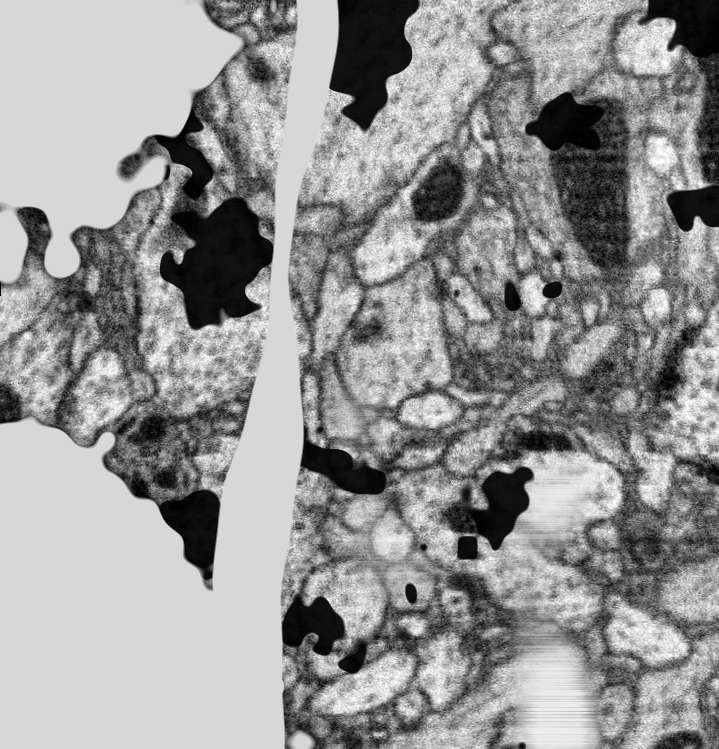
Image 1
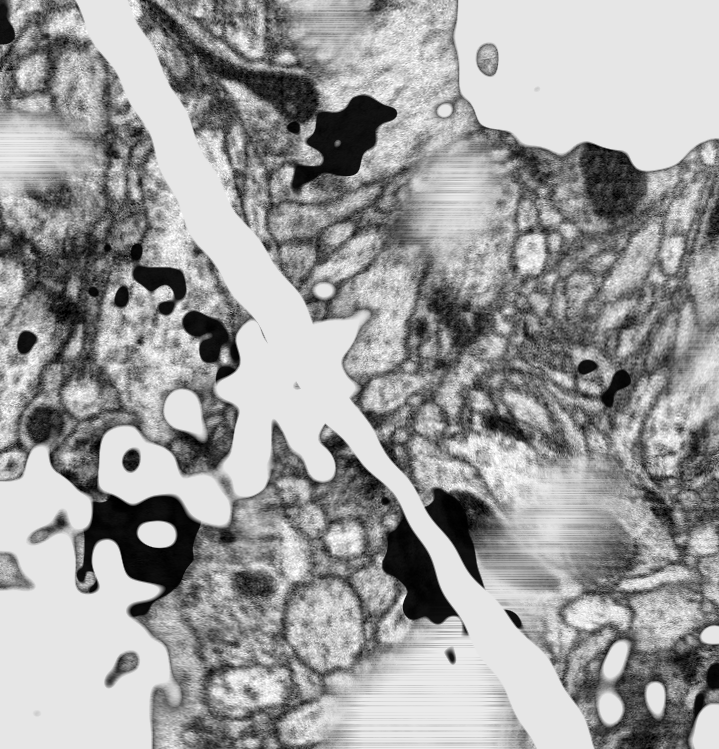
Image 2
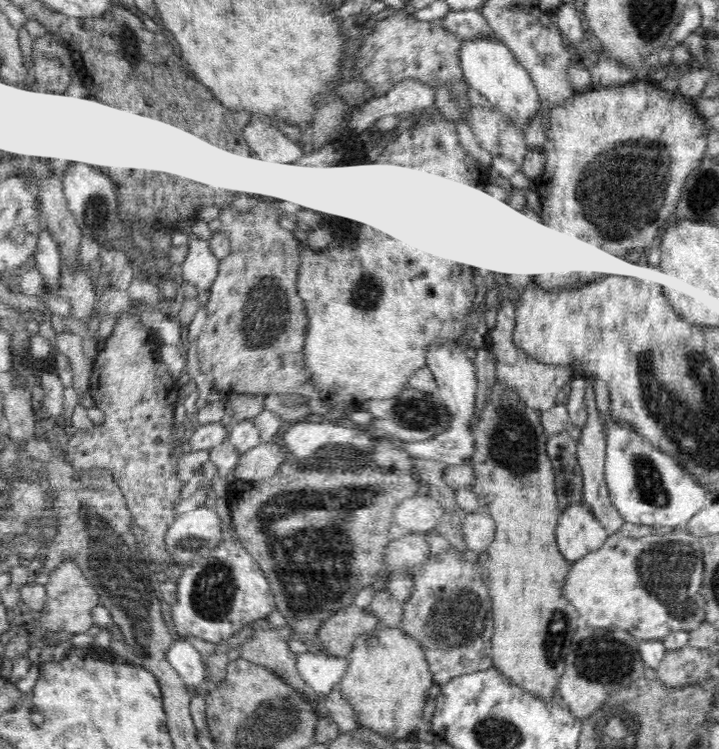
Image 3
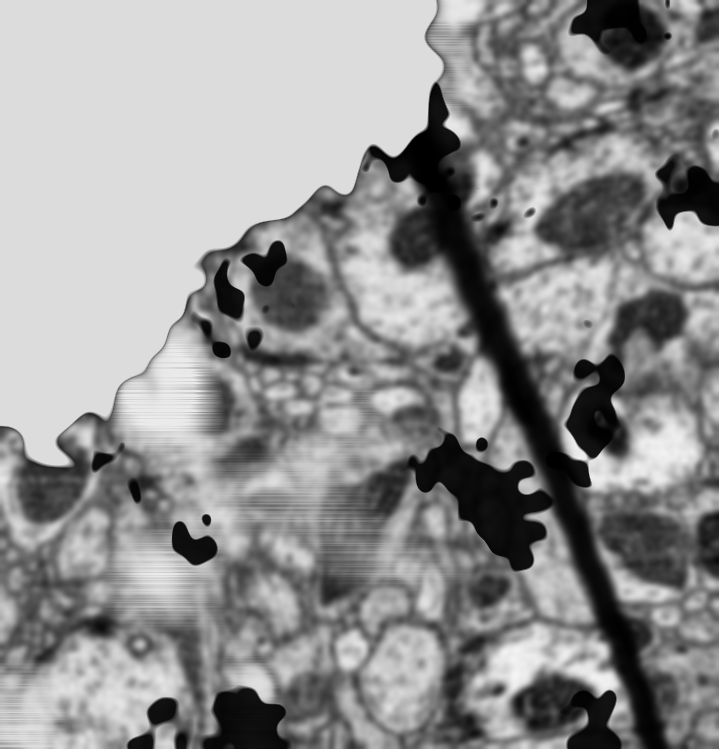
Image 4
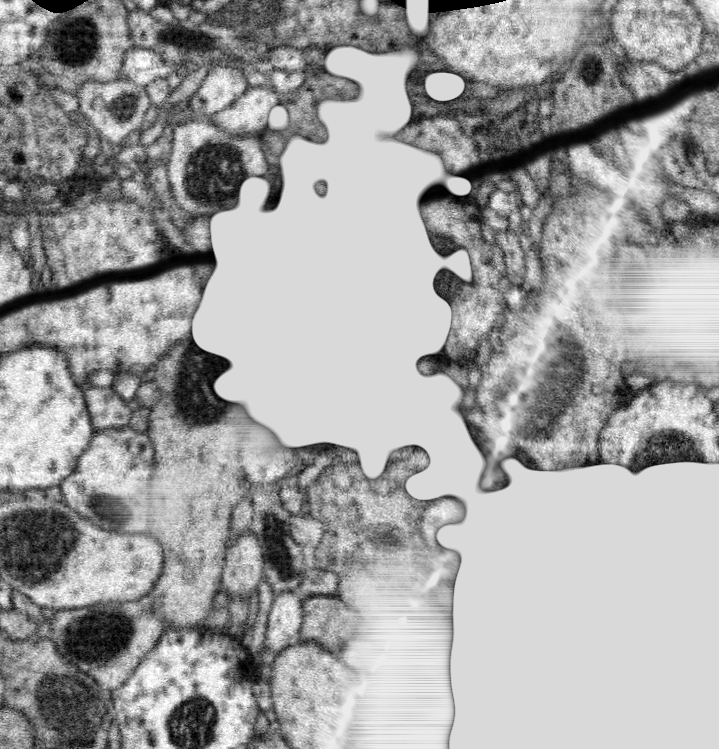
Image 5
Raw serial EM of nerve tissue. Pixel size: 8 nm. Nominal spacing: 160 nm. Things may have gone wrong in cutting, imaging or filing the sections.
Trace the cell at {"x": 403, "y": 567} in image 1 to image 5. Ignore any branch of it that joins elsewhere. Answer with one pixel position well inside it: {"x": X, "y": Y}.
{"x": 329, "y": 620}

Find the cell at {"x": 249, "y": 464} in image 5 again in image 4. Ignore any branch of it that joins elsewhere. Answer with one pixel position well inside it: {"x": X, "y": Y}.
{"x": 479, "y": 399}

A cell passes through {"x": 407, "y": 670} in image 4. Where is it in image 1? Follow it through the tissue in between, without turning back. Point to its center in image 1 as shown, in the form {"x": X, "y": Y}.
{"x": 342, "y": 604}

